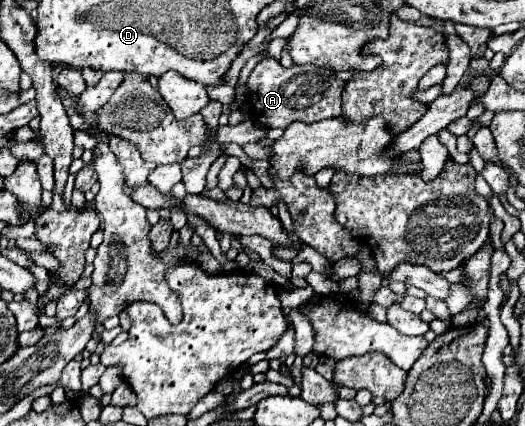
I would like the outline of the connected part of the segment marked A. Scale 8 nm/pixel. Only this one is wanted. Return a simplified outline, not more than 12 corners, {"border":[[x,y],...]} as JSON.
{"border":[[274,58],[248,78],[264,128],[340,116],[344,80],[328,68],[282,68]]}

